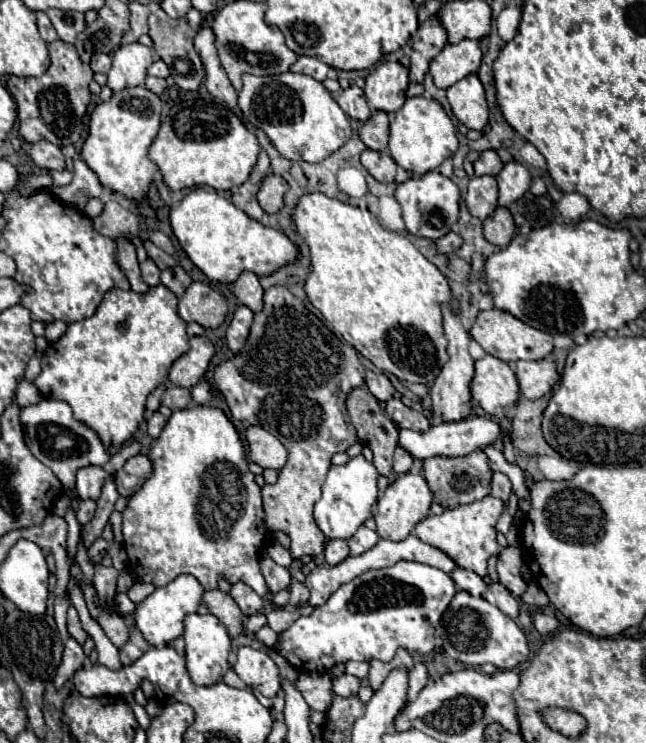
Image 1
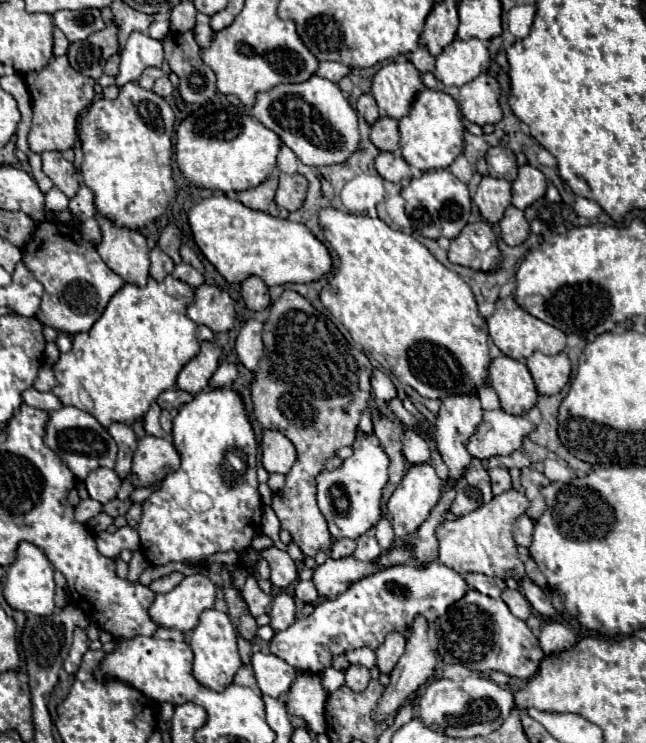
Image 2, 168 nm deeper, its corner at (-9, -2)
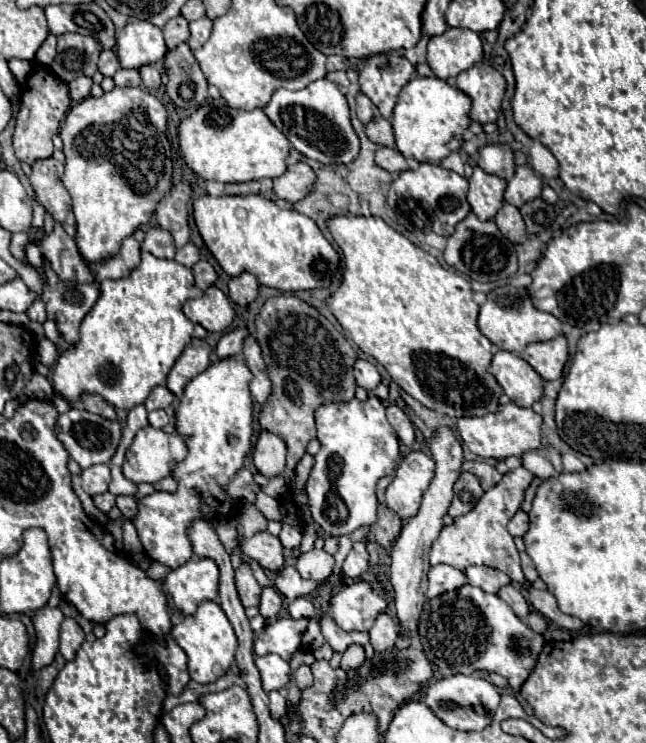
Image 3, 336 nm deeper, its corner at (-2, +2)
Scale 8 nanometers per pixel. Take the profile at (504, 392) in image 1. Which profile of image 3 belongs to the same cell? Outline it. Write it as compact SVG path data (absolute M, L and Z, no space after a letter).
M507 350L495 352L489 372L517 406L531 408L543 396L543 378L519 354Z

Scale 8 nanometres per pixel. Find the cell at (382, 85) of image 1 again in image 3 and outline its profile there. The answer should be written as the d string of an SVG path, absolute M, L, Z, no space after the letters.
M395 52L375 54L367 58L365 68L359 70L361 92L379 108L381 116L391 120L393 106L397 102L397 92L413 80L415 66Z

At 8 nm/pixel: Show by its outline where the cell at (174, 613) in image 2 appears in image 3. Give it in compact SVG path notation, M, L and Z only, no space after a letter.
M191 558L171 570L165 578L165 592L185 614L193 614L205 600L215 600L219 592L219 568L211 558Z

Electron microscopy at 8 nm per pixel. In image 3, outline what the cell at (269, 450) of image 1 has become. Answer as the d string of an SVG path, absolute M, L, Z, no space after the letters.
M261 432L253 452L255 468L267 478L281 476L285 470L285 454L287 454L285 442L279 436L271 432Z

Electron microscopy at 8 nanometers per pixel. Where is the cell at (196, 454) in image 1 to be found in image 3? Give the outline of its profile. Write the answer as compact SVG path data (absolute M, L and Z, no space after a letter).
M231 356L231 358L213 362L205 372L195 376L185 386L181 404L177 406L177 414L175 414L177 432L183 436L189 436L189 442L187 442L189 454L173 470L173 478L179 482L179 488L175 492L153 492L153 494L141 498L137 520L133 520L133 524L139 532L139 538L143 542L143 548L151 560L165 564L169 568L179 568L193 556L185 528L187 528L189 520L201 518L201 512L199 512L201 504L209 504L217 516L225 516L225 518L231 516L233 510L239 506L237 500L229 498L227 484L235 476L235 472L243 466L243 458L251 450L251 436L253 436L253 400L251 400L251 392L249 392L251 380L253 380L253 374L247 368L245 360Z

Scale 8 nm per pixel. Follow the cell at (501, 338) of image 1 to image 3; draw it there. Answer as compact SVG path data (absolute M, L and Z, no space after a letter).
M499 286L493 288L487 294L485 304L479 308L479 320L477 326L483 336L487 336L497 348L509 350L515 354L521 354L527 344L531 342L545 342L557 338L561 330L561 320L557 320L549 312L541 312L533 306L531 296L527 288L515 288L515 286Z

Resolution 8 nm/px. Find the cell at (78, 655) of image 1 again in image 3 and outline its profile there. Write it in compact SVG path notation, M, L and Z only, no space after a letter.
M65 618L61 624L61 650L59 650L65 656L65 660L75 660L75 654L83 640L85 634L81 626L73 618Z

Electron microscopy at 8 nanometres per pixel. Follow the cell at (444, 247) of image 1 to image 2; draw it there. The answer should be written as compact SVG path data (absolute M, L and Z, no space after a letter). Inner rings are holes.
M468 224L458 238L450 242L448 258L452 264L470 266L482 272L494 272L498 268L500 250L496 246L496 234L486 224ZM492 240L492 248L490 248Z

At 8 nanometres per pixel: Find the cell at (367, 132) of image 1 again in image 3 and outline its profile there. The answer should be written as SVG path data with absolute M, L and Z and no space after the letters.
M377 116L365 126L365 130L367 130L367 138L371 142L375 142L379 146L389 146L389 148L395 146L395 136L393 136L393 128L391 128L389 120Z

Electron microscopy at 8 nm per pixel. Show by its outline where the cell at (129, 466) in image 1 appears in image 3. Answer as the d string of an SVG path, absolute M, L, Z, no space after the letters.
M143 428L135 434L133 438L133 444L129 446L127 454L125 454L125 462L123 462L123 474L127 480L135 482L135 484L141 484L141 482L147 482L147 484L155 484L167 476L173 474L175 466L187 456L187 436L181 436L181 434L167 434L163 430L157 430L157 428Z

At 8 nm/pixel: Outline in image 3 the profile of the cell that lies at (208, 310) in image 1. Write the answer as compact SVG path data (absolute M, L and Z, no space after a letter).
M217 286L207 288L199 298L187 300L183 312L191 322L201 324L207 332L223 332L231 326L235 316L229 298Z

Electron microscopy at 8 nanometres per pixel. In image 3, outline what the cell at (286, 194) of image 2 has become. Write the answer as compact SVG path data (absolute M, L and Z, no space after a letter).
M297 162L287 168L287 172L273 180L273 190L277 198L299 202L315 186L315 172L307 162Z

